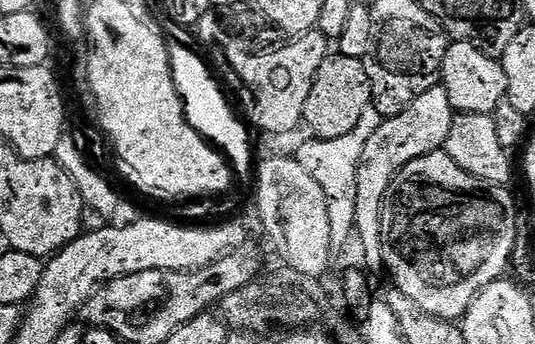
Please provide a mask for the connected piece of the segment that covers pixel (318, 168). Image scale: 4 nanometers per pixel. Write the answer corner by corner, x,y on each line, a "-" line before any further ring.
373,107
368,108
366,114
362,114
361,120
358,121
358,126
354,126
354,130
350,130
350,134
342,134
342,138
330,138
329,140
308,138
308,141
297,152
294,152
294,159
300,163
302,170
308,171
310,178
314,178
314,182
318,182
318,186
322,186
322,194
326,194
333,249
340,250
348,240
351,241
355,233
354,198
358,194
358,166
362,162
362,150
366,150
366,142
370,142
370,137
374,134
374,130
378,130
380,123
382,123
382,117
378,114
378,110

